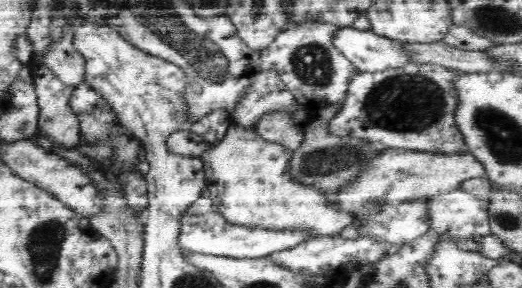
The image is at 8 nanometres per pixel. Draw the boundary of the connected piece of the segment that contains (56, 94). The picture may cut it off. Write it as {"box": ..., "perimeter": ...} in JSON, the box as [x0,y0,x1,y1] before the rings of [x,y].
{"box":[30,56,80,144],"perimeter":[[[37,56],[30,64],[35,68],[34,84],[39,106],[39,128],[61,144],[76,144],[80,135],[80,121],[68,104],[74,85],[65,85],[48,69],[41,66]]]}

